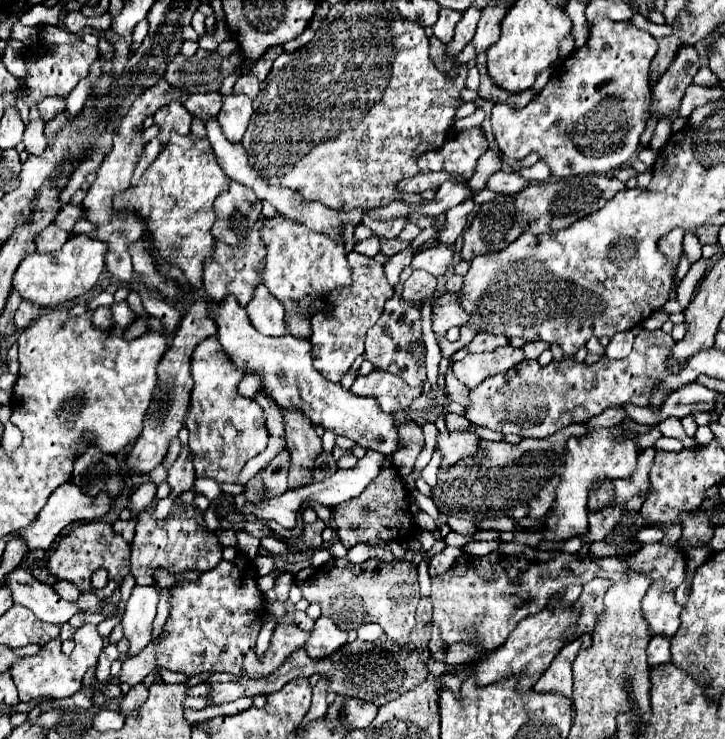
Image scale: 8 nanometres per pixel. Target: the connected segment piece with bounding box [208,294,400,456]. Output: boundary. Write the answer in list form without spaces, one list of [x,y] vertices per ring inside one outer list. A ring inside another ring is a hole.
[[[232,294],[220,302],[208,300],[208,316],[214,320],[218,328],[218,340],[226,354],[230,354],[232,362],[246,368],[246,374],[260,374],[262,390],[278,404],[300,408],[314,424],[320,424],[326,430],[334,430],[340,436],[348,436],[356,444],[368,450],[376,450],[384,456],[392,456],[392,452],[400,446],[392,414],[382,412],[372,398],[360,398],[344,392],[340,382],[328,382],[320,372],[314,370],[312,344],[308,340],[296,336],[272,338],[260,334],[252,326],[244,306],[240,306]]]

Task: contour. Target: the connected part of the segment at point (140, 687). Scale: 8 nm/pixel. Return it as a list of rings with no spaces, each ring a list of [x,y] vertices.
[[[144,682],[136,684],[130,688],[130,692],[124,696],[122,704],[120,704],[120,712],[124,716],[132,714],[132,710],[136,710],[136,706],[140,706],[140,702],[144,702],[144,698],[148,698],[148,686]]]

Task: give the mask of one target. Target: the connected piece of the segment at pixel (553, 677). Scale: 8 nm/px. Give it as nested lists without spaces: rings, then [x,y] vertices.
[[[580,636],[574,642],[568,642],[564,650],[552,660],[550,668],[542,674],[542,678],[534,684],[538,692],[560,692],[564,696],[572,696],[572,662],[580,648],[588,646],[588,636]]]

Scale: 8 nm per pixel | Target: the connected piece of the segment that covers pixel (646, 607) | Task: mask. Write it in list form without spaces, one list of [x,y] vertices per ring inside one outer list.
[[[664,580],[652,582],[648,594],[644,596],[642,610],[644,610],[644,618],[650,624],[652,636],[654,634],[672,636],[678,630],[682,606],[676,604],[672,592],[664,590]]]

